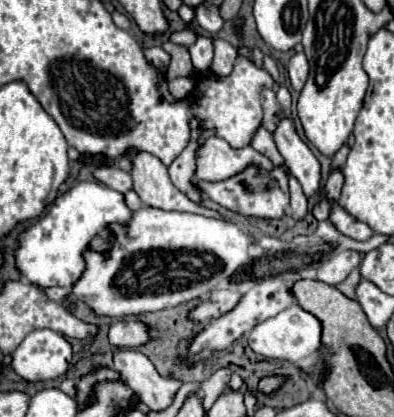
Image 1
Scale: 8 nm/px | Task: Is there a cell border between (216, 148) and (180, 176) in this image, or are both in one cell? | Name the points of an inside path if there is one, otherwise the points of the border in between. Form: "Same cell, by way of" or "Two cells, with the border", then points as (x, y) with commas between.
Two cells, with the border (196, 181), (196, 151), (198, 150), (198, 147)

